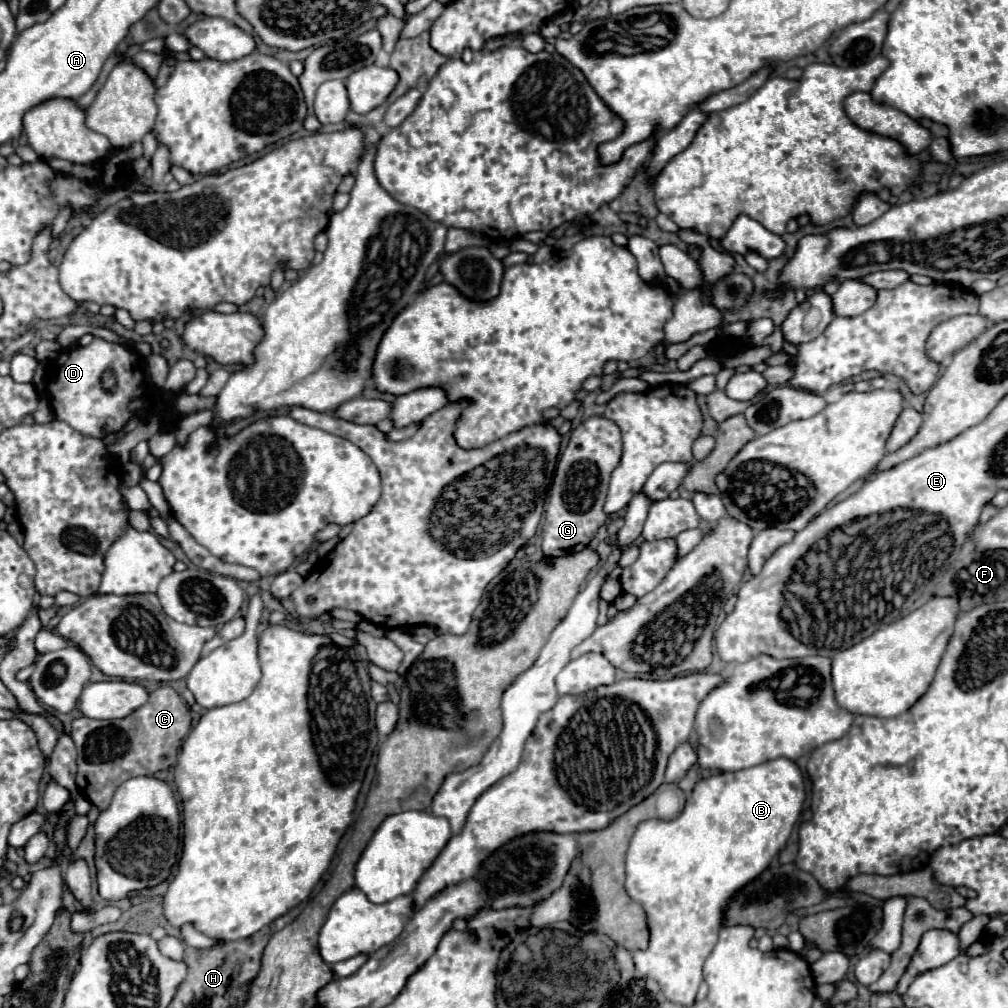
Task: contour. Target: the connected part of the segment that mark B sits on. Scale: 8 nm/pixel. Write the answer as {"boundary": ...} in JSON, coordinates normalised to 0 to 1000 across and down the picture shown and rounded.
{"boundary":[[[771,752],[747,760],[743,764],[721,766],[691,776],[680,804],[670,813],[640,813],[632,819],[620,851],[620,883],[624,891],[638,899],[644,919],[644,938],[638,944],[628,944],[634,966],[648,970],[662,992],[676,998],[689,994],[695,976],[695,960],[707,938],[713,923],[719,917],[719,899],[723,891],[755,867],[767,849],[779,839],[799,796],[799,778],[789,756]]]}

